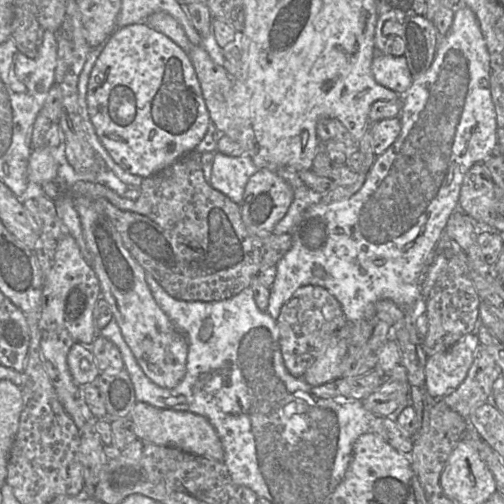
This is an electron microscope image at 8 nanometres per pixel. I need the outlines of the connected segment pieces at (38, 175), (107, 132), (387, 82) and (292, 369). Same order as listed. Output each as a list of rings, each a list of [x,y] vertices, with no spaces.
[[[41,146],[34,148],[30,154],[28,164],[28,180],[30,185],[42,185],[46,182],[54,181],[58,178],[58,165],[68,163],[64,158],[64,148],[62,146],[57,148],[48,148]]]
[[[146,23],[116,28],[90,72],[86,103],[95,132],[111,158],[128,173],[148,177],[195,150],[211,123],[195,69],[187,52]]]
[[[377,55],[372,61],[371,70],[378,84],[398,95],[404,95],[413,83],[403,56]]]
[[[306,285],[298,288],[282,306],[275,319],[279,332],[279,347],[286,369],[295,377],[303,377],[333,337],[349,337],[349,323],[337,299],[325,288]]]

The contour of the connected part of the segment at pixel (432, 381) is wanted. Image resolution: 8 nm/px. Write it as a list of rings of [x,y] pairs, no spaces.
[[[472,333],[464,336],[448,349],[428,357],[425,365],[424,384],[427,397],[441,399],[454,392],[465,380],[479,345],[480,341],[477,335]]]

